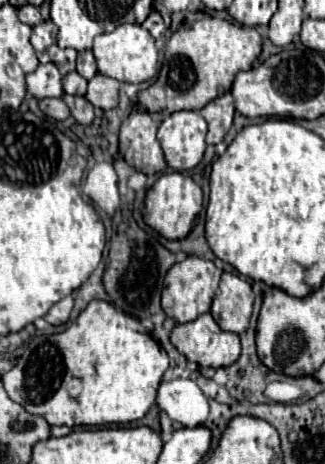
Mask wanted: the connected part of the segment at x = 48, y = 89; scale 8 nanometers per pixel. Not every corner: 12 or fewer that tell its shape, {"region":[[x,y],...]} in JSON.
{"region":[[54,63],[26,75],[36,99],[62,97],[62,75]]}

